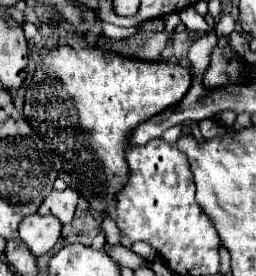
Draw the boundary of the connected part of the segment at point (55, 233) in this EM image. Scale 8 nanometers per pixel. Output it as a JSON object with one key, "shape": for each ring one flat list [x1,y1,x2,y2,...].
{"shape":[[37,213,27,215,19,225,19,237,35,257,47,253,57,243,59,235,61,235,61,223,53,215,47,217,41,217]]}

